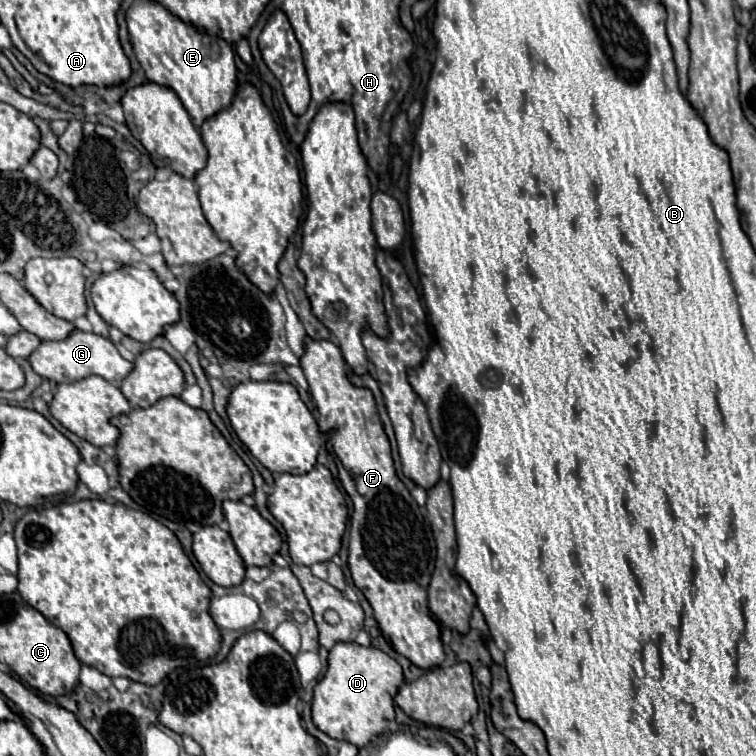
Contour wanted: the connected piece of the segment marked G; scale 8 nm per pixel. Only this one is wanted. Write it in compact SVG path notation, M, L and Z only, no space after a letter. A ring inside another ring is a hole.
M72 330L68 338L64 340L44 340L40 342L38 350L34 350L34 354L30 354L28 362L32 364L32 370L36 374L40 374L42 378L48 378L52 382L74 382L86 376L102 376L106 380L122 380L130 370L132 370L132 362L124 360L116 346L104 338L98 336L94 332L82 332L82 330Z

